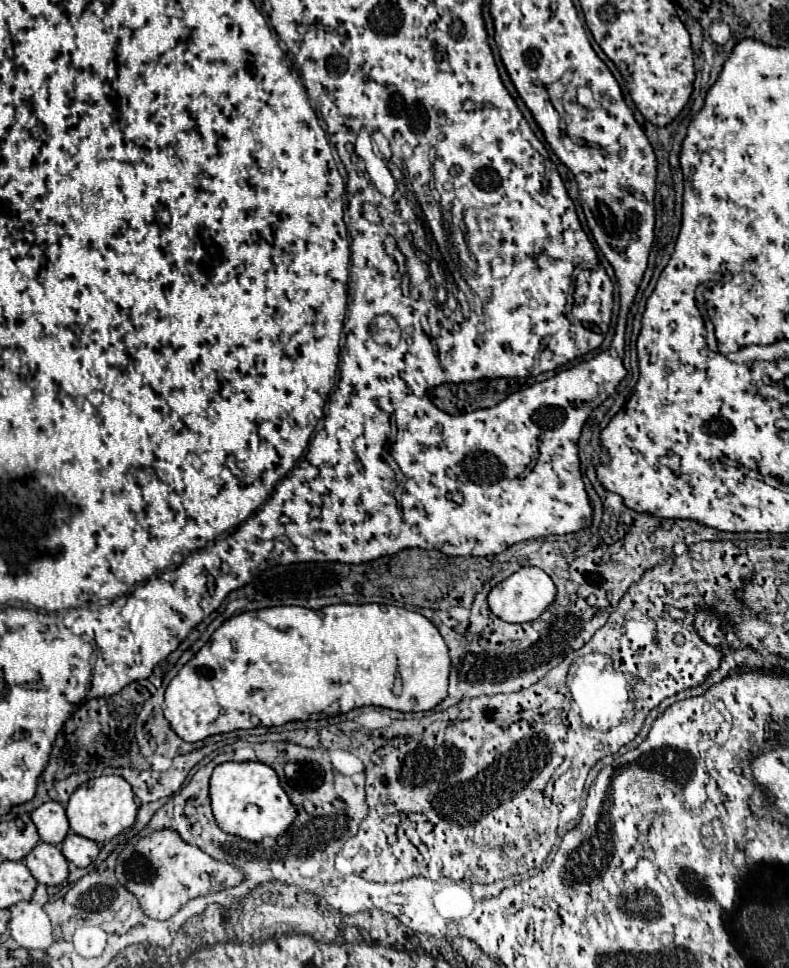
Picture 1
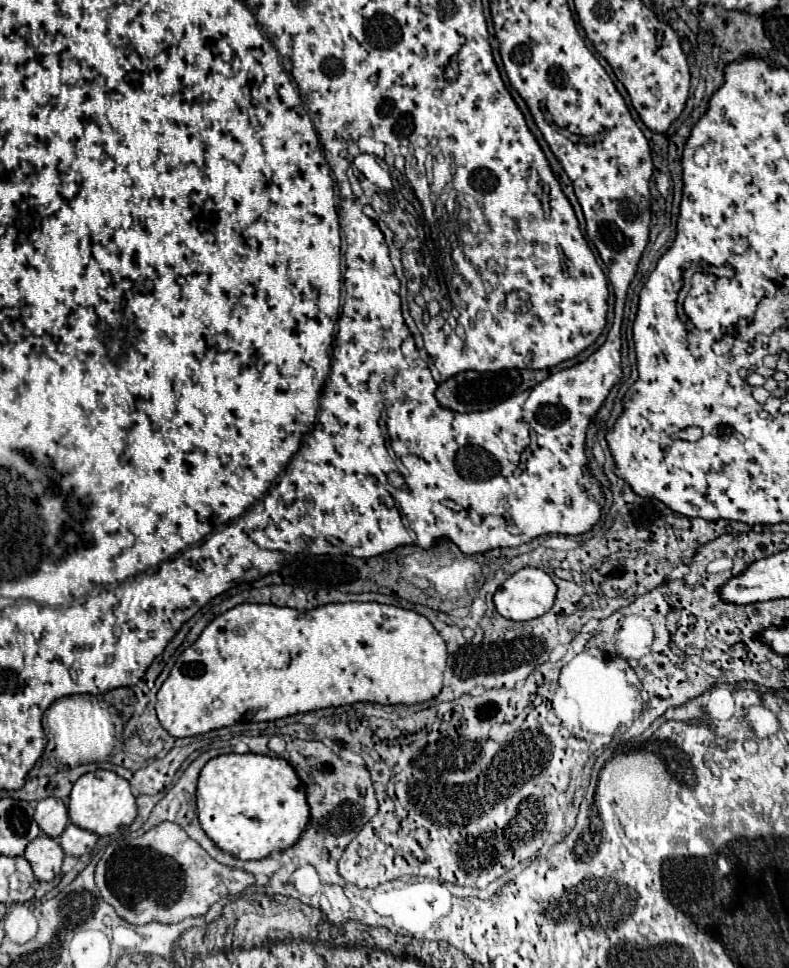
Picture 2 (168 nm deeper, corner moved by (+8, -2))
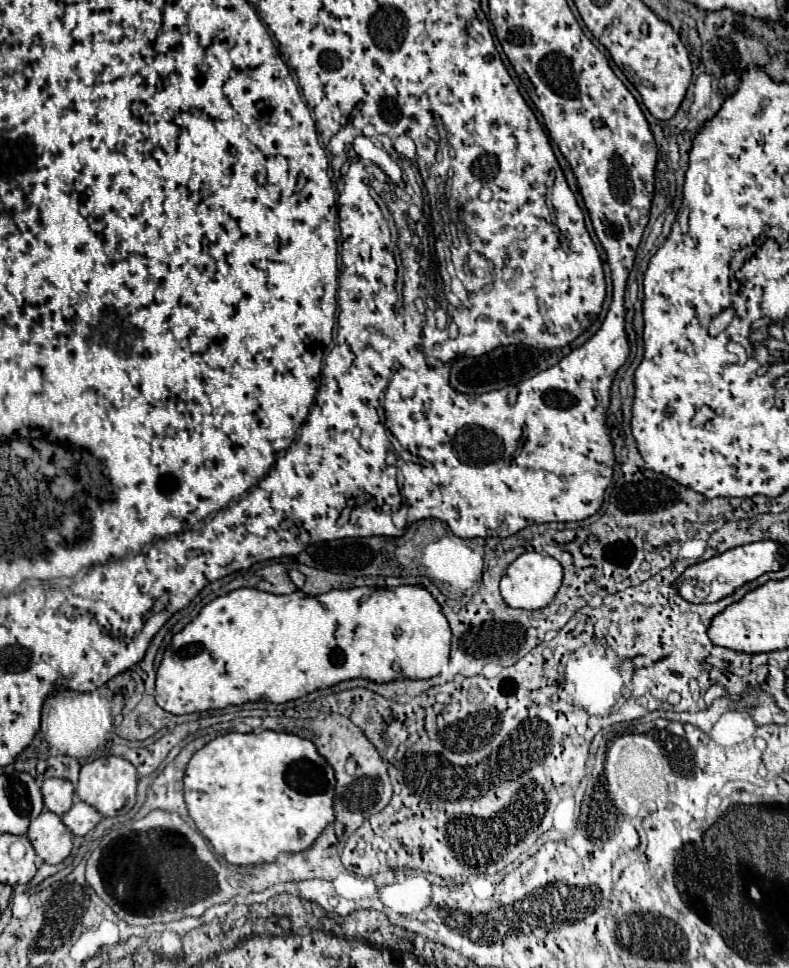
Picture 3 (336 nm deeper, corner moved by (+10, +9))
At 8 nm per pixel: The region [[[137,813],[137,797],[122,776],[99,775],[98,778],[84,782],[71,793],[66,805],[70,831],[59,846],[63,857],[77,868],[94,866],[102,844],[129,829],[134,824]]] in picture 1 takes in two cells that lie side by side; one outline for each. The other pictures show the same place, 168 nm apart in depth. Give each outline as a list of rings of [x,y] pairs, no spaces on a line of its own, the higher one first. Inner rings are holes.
[[[99,775],[81,784],[69,798],[66,805],[66,815],[70,832],[90,838],[93,842],[106,844],[112,838],[124,833],[134,824],[138,813],[137,797],[130,784],[122,776]]]
[[[69,831],[59,847],[68,863],[75,864],[77,868],[88,868],[89,865],[94,866],[101,845]]]

